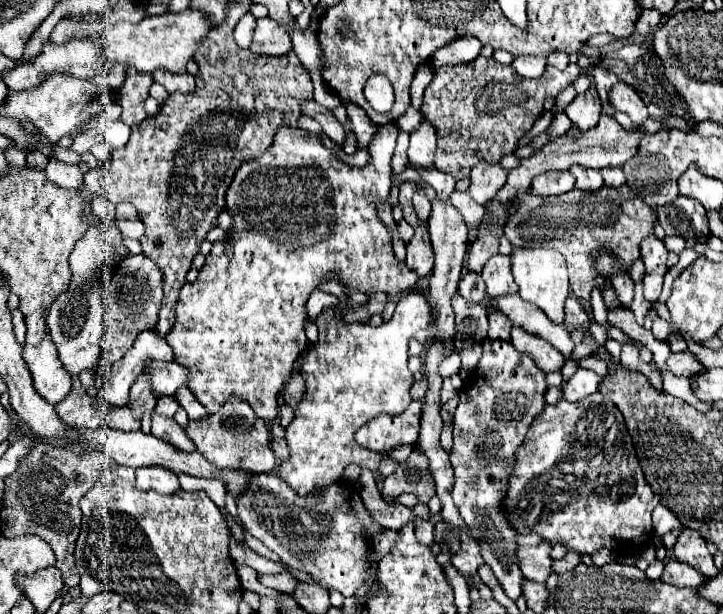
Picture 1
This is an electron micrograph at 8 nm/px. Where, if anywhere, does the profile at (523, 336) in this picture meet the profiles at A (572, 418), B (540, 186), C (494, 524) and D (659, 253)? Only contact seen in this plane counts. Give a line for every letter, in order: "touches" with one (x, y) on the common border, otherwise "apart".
A: apart
B: apart
C: touches (528, 356)
D: apart

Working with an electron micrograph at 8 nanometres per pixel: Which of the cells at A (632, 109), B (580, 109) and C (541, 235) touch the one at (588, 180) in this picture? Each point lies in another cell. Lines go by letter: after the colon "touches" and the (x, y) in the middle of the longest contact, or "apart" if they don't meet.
A: apart
B: apart
C: touches (588, 190)

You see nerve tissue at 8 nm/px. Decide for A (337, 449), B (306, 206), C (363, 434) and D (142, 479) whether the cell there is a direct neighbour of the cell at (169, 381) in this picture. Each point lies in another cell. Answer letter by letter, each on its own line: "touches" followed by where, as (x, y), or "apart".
A: apart
B: touches (187, 368)
C: apart
D: apart

